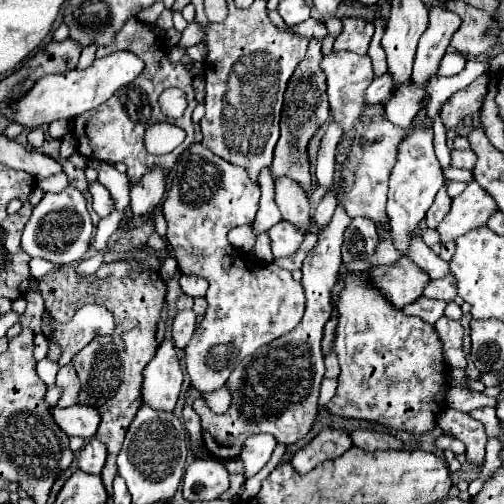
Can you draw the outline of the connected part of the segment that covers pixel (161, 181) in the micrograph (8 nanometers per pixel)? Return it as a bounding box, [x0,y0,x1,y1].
[131,168,165,216]

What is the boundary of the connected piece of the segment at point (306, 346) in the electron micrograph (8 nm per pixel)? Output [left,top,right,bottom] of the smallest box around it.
[193,210,351,460]

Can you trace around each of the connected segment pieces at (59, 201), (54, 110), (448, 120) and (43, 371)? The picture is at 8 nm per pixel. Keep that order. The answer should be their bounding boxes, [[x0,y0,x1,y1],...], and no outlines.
[[21,186,93,266],[1,50,143,128],[441,74,489,130],[37,358,59,386]]

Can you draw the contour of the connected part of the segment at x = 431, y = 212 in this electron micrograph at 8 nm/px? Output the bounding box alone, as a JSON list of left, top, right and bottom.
[425,186,451,228]

